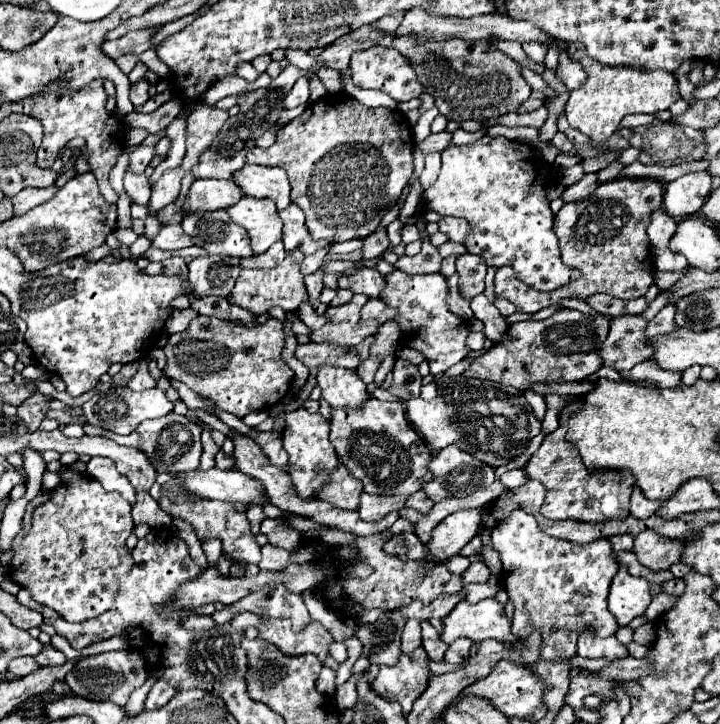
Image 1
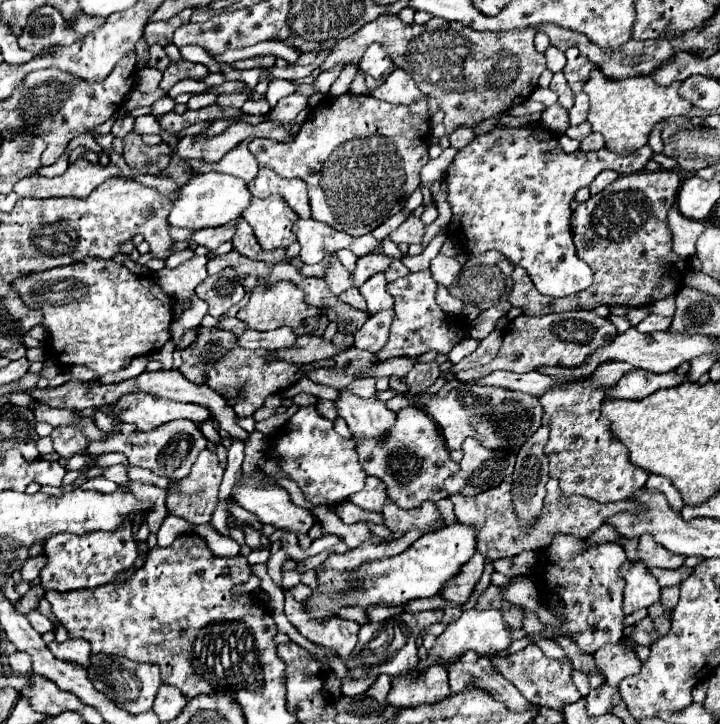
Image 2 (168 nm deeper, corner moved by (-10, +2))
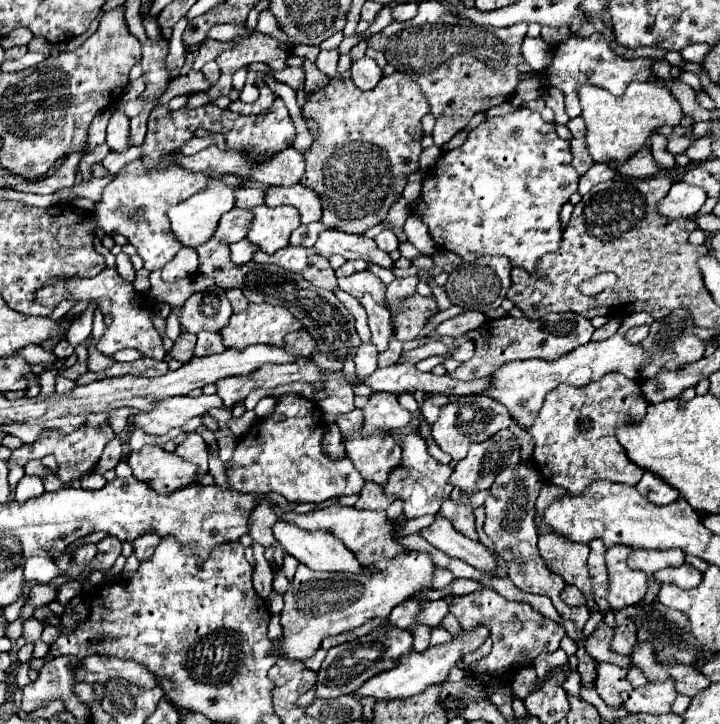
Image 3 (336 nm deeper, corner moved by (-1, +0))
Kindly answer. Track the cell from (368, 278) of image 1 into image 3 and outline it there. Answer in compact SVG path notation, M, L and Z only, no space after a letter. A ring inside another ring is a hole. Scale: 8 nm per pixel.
M365 294L361 300L361 306L365 308L367 316L369 316L369 328L373 334L373 344L377 346L379 352L383 352L387 348L389 336L391 336L391 324L389 324L389 310L385 310L385 306L379 306L371 294Z

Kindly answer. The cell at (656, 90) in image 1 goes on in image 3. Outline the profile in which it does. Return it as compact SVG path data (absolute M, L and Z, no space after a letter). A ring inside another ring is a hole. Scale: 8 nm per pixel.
M631 82L623 96L613 96L599 86L581 86L579 100L587 124L585 144L595 162L605 162L613 170L623 166L647 142L647 136L661 126L679 126L683 118L681 104L661 82Z

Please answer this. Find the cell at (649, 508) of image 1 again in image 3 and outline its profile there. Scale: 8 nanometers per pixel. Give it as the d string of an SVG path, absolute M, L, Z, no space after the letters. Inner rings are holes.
M651 472L643 474L643 478L637 484L637 490L657 506L667 506L679 498L675 488L667 486L665 482L659 482L659 478L655 478Z

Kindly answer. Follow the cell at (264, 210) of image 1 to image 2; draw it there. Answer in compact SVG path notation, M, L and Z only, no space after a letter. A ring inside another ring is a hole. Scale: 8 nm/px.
M282 196L252 198L250 206L242 212L242 218L254 228L254 234L264 250L288 248L296 242L292 226L296 224L296 212L288 208Z

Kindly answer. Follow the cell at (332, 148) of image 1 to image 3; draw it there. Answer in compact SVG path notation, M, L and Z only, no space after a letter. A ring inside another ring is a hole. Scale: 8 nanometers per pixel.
M401 72L383 76L371 92L361 92L351 80L331 80L323 90L307 94L303 116L305 120L313 120L319 130L313 134L311 148L303 152L305 174L301 176L301 184L317 192L323 206L321 224L331 230L363 234L387 218L389 208L401 198L401 192L407 186L407 176L419 170L419 154L423 150L421 118L427 112L429 106L419 86Z

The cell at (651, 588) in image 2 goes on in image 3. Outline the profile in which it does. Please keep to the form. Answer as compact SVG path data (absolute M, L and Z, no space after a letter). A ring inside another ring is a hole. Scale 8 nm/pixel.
M617 544L607 550L607 570L609 570L609 606L613 612L621 608L635 606L643 602L647 594L647 574L627 566L627 556L631 548Z

